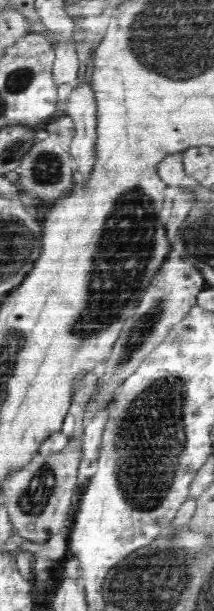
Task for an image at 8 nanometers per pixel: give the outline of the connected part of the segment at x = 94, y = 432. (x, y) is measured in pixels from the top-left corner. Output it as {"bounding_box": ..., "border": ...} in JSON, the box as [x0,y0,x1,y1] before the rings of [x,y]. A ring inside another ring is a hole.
{"bounding_box":[60,406,109,538],"border":[[[105,406],[105,410],[97,410],[95,414],[97,414],[97,416],[89,422],[89,426],[85,428],[81,439],[81,448],[83,448],[83,452],[80,467],[78,468],[79,484],[77,485],[72,500],[69,516],[64,522],[63,528],[60,528],[61,535],[67,538],[70,536],[70,530],[74,523],[74,516],[78,508],[82,491],[86,488],[88,480],[93,476],[93,472],[95,472],[96,462],[99,458],[102,432],[109,418],[109,406]]]}

